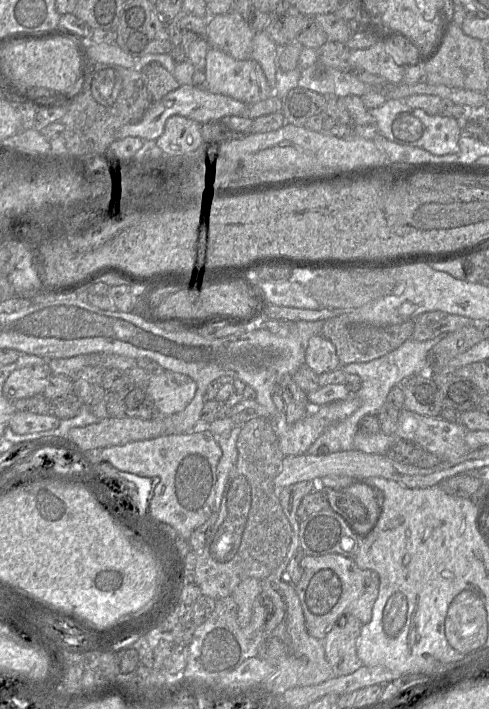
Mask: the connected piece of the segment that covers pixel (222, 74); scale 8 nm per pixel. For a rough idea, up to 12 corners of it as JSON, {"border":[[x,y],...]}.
{"border":[[209,48],[208,91],[246,105],[273,95],[261,66]]}

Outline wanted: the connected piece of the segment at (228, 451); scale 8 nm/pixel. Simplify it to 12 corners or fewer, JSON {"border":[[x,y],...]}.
{"border":[[242,425],[217,437],[217,465],[215,507],[218,518],[229,474],[237,462]]}

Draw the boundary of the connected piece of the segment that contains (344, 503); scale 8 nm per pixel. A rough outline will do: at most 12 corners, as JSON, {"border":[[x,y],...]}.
{"border":[[364,481],[324,490],[329,507],[362,536],[376,525],[383,492]]}

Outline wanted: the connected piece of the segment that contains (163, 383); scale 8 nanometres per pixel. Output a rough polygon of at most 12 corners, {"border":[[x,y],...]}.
{"border":[[170,370],[153,376],[148,393],[160,416],[184,410],[194,379]]}

